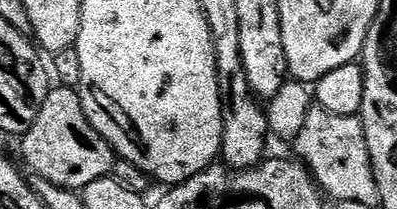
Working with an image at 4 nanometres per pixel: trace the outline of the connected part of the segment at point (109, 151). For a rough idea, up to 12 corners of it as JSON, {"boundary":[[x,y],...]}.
{"boundary":[[71,87],[50,90],[20,136],[33,175],[80,192],[113,147]]}

